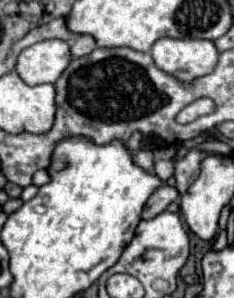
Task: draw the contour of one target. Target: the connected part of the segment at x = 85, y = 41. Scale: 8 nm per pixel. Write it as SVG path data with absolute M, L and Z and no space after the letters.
M84 34L84 36L80 36L80 38L72 44L72 56L76 56L76 58L86 56L86 54L90 54L94 48L96 48L94 38L88 36L88 34Z

